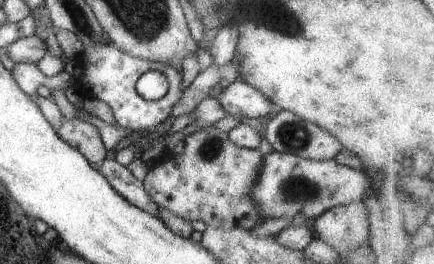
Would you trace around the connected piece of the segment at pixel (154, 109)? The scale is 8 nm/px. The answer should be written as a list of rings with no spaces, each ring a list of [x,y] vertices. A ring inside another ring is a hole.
[[[91,44],[83,50],[80,57],[75,58],[81,67],[81,76],[74,79],[73,85],[78,86],[84,98],[96,98],[104,101],[112,110],[116,124],[127,130],[138,131],[156,127],[171,115],[172,107],[182,97],[180,73],[170,64],[149,62],[124,53],[114,45]],[[149,71],[159,71],[169,81],[168,93],[159,100],[148,101],[136,91],[137,79]]]

